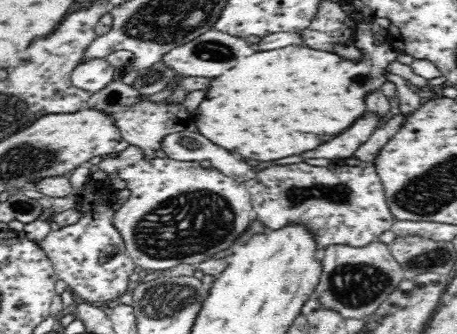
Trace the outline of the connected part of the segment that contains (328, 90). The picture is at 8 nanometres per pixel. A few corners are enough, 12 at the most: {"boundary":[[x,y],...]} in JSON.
{"boundary":[[358,22],[356,63],[294,45],[212,81],[193,129],[256,161],[367,111],[398,58]]}

